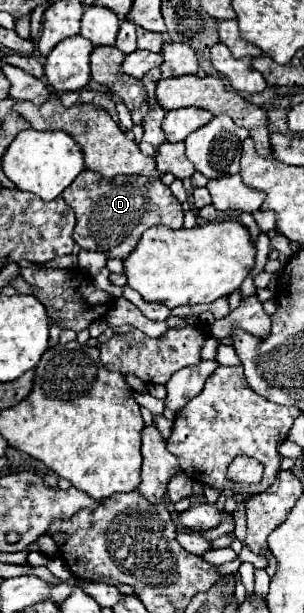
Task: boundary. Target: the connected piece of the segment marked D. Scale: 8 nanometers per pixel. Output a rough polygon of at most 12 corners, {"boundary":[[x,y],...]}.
{"boundary":[[83,170],[63,198],[83,250],[125,260],[141,234],[183,226],[157,178]]}

